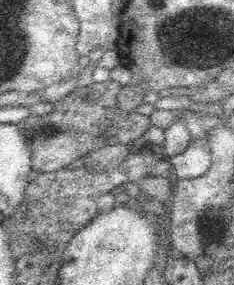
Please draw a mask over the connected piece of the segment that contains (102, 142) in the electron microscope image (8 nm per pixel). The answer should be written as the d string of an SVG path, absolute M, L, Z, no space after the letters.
M107 79L88 86L76 87L62 100L54 103L54 110L43 116L30 115L19 122L31 147L31 169L38 173L54 174L93 151L107 145L139 142L152 126L148 116L125 112L117 105L121 84Z

